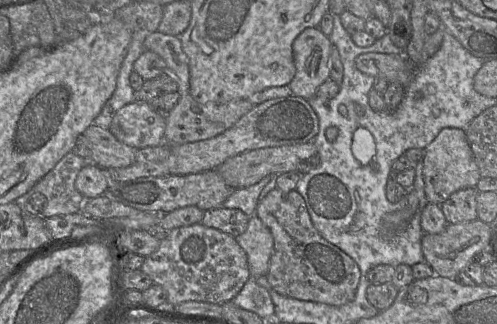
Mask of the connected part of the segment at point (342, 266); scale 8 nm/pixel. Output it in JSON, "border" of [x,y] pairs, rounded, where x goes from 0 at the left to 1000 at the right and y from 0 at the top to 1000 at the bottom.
{"border":[[[559,580],[549,583],[521,617],[515,664],[549,728],[551,772],[535,858],[557,904],[670,944],[694,941],[714,920],[726,855],[722,821],[642,722],[604,596],[596,586],[571,593]]]}

